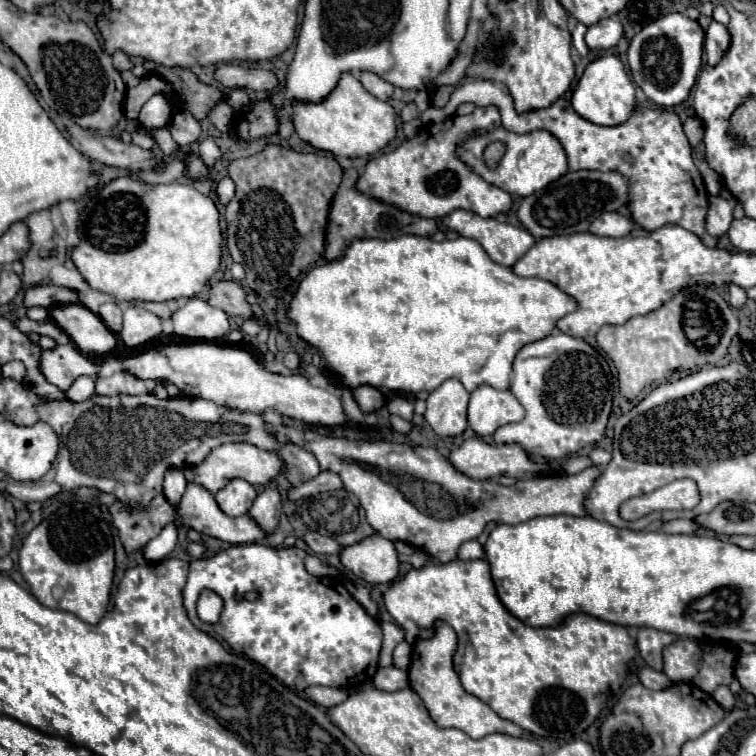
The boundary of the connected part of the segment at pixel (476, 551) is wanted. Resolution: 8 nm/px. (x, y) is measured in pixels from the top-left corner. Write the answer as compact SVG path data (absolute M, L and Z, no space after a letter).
M469 540L469 542L465 542L459 548L459 554L457 556L461 560L477 560L477 558L483 558L485 556L485 550L483 550L483 546L477 540Z

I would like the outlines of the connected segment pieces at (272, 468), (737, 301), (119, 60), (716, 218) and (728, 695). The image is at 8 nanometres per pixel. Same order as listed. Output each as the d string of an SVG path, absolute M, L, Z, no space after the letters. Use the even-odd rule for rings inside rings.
M239 442L239 444L217 446L209 454L207 462L203 462L199 466L185 468L185 478L187 478L187 482L199 482L199 484L203 484L211 494L215 494L217 490L221 490L223 486L227 486L227 482L233 480L233 478L243 478L243 480L247 480L253 486L265 486L265 484L273 482L281 472L285 472L285 462L283 462L283 458L277 452L273 452L273 450L261 450L261 448L253 446L253 444Z
M731 284L728 286L729 304L741 308L747 300L746 291L738 285Z
M117 50L115 54L113 54L113 66L117 68L117 70L133 70L133 62L129 60L129 56L125 54L125 52L121 52L121 50Z
M709 196L709 208L705 216L705 228L713 238L721 238L733 220L733 206L735 202L723 200L719 196Z
M719 686L715 692L713 692L713 698L717 700L717 704L725 710L731 710L733 704L735 704L735 696L733 692L729 690L729 686Z

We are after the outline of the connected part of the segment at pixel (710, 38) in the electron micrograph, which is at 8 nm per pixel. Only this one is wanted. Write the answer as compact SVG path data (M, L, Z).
M711 22L709 28L705 30L705 54L707 54L707 64L709 66L717 66L721 62L721 58L725 56L727 48L731 44L731 36L729 30L719 24L719 22Z

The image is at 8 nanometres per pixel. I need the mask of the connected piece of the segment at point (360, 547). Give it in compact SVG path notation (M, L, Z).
M371 534L339 552L341 564L369 584L389 584L399 574L395 544L379 534Z

